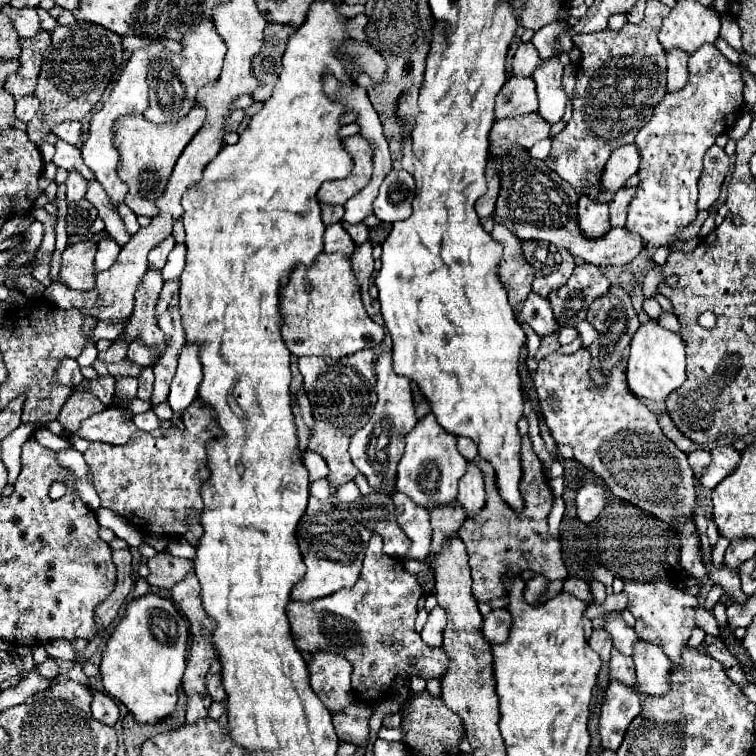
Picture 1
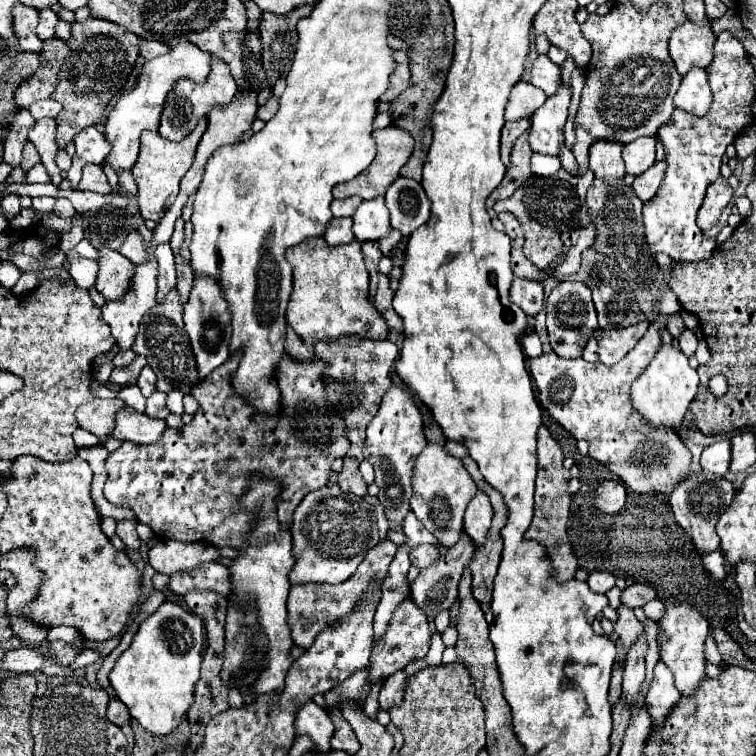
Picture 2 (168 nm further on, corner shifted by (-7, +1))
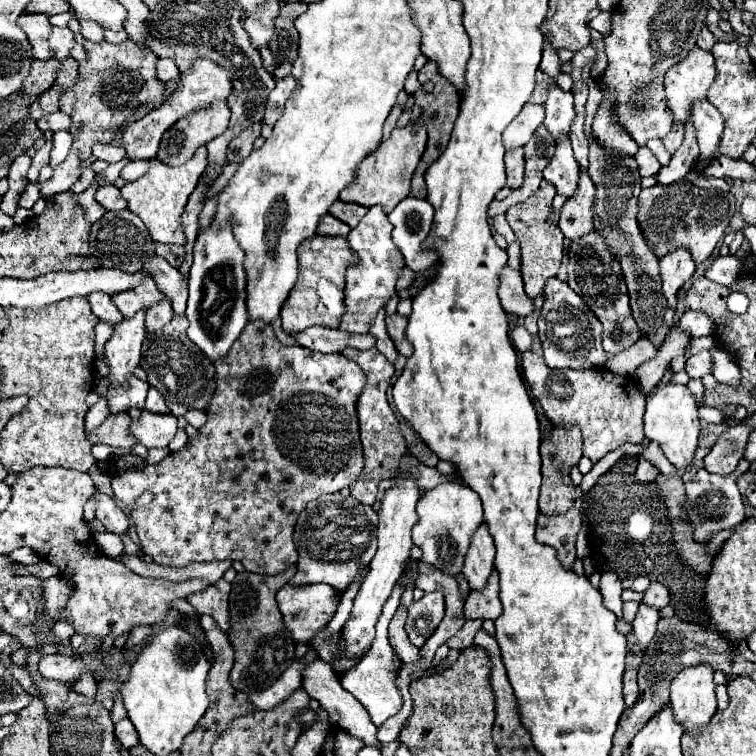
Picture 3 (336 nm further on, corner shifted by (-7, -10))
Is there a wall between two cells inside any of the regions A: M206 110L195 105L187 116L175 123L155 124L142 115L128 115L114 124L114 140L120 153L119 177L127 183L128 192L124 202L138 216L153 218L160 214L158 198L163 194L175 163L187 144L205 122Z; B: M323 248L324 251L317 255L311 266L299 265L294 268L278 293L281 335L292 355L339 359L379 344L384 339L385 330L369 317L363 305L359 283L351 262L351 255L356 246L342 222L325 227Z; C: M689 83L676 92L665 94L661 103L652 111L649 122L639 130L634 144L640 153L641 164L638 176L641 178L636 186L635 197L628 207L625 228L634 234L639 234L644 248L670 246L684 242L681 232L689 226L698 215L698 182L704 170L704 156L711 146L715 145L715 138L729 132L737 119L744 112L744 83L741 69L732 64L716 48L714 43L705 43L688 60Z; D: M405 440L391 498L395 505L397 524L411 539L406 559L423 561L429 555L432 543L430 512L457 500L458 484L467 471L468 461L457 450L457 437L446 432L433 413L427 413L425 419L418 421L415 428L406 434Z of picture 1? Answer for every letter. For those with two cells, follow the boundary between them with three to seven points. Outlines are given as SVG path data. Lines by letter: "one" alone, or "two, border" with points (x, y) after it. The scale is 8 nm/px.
A: one
B: two, border (323, 251), (338, 251), (350, 257)
C: one
D: two, border (394, 491), (401, 491), (417, 506), (422, 506), (429, 513)

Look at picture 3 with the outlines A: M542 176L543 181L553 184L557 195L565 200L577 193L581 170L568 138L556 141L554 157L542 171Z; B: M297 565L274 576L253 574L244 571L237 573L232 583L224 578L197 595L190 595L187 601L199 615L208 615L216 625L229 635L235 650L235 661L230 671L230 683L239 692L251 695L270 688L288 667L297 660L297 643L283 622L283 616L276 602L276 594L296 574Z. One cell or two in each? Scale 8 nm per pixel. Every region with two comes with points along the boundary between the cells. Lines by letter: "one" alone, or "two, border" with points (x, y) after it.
A: one
B: two, border (231, 583), (228, 595), (231, 627), (229, 634)

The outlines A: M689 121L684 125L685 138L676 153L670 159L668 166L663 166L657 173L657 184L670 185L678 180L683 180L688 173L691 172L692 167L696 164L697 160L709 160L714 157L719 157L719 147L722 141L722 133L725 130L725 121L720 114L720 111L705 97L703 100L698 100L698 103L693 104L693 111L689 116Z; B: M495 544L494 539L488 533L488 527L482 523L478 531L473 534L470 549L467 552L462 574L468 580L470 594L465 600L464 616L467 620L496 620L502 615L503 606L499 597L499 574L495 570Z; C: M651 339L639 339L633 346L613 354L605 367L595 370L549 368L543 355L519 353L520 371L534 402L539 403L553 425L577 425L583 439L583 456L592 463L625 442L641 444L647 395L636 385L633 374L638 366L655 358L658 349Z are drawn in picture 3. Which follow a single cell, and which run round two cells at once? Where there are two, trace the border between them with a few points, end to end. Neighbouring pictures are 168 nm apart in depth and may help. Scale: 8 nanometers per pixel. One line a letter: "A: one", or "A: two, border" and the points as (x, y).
A: two, border (690, 119), (695, 130), (698, 155), (700, 157)
B: two, border (494, 568), (486, 580), (486, 585), (480, 590), (472, 591)
C: two, border (605, 366), (615, 374), (624, 375), (627, 378), (629, 376), (632, 377)

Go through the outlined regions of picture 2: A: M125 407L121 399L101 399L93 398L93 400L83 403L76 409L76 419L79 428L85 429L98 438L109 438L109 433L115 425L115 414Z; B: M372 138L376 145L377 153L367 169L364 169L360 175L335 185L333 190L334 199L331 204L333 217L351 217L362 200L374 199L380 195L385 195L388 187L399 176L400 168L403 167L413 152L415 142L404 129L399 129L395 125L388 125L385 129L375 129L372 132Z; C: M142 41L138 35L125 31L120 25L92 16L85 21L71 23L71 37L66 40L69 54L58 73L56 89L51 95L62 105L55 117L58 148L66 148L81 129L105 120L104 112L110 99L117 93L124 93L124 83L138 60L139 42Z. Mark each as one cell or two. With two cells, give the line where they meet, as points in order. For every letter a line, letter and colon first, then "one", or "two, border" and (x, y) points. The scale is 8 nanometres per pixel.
A: one
B: two, border (334, 199), (354, 195), (362, 199)
C: one

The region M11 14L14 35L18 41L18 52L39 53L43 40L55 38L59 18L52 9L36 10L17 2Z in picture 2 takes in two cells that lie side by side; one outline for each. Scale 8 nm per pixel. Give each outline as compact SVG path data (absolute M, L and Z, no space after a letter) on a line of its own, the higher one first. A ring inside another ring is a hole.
M17 2L14 4L11 14L14 35L18 41L18 52L39 53L43 46L43 40L36 35L39 10Z
M39 9L39 20L36 27L36 35L41 40L55 38L55 28L58 24L59 18L52 9Z

